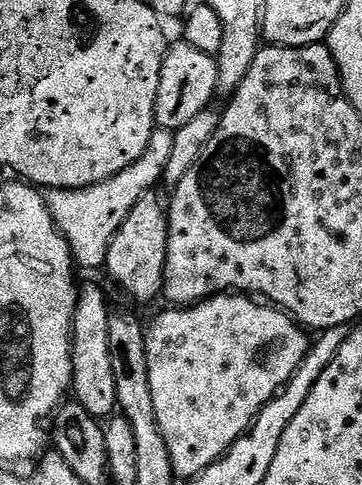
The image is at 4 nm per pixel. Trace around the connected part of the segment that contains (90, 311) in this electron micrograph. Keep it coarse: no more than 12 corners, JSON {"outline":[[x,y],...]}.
{"outline":[[78,290],[70,324],[73,400],[106,419],[118,409],[106,297]]}

